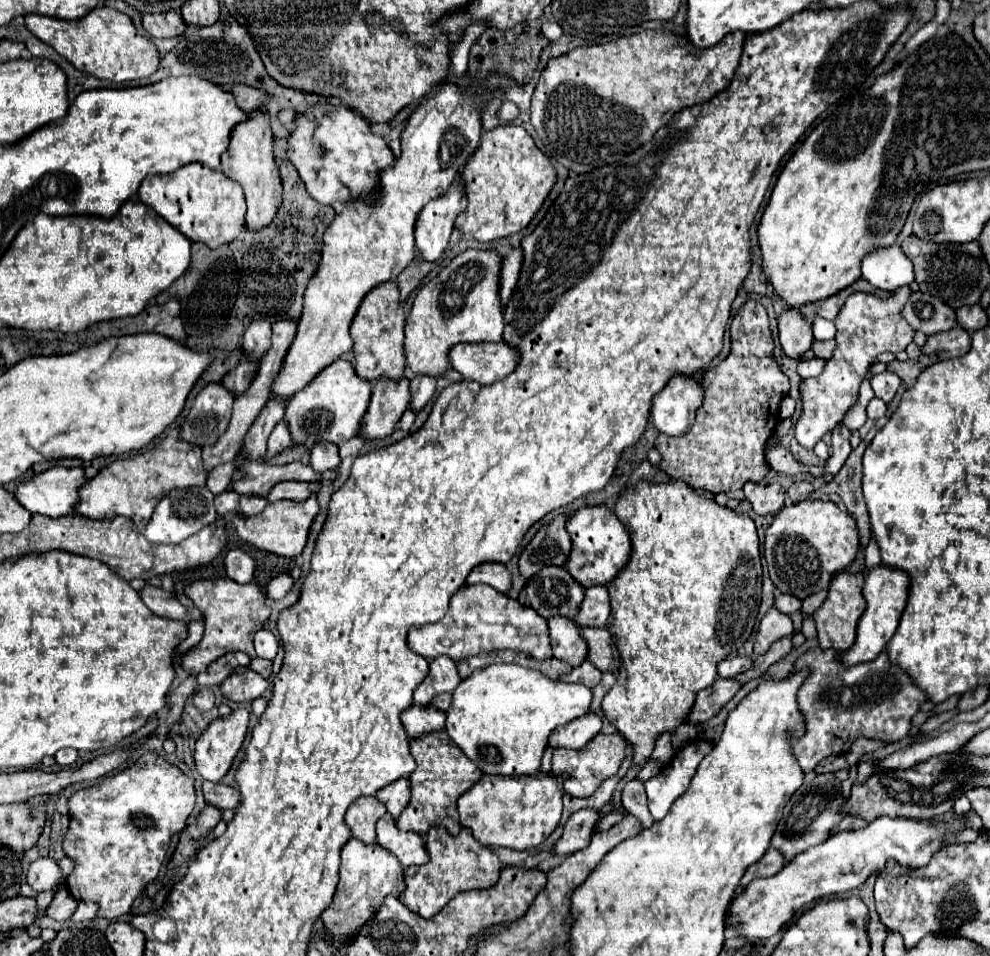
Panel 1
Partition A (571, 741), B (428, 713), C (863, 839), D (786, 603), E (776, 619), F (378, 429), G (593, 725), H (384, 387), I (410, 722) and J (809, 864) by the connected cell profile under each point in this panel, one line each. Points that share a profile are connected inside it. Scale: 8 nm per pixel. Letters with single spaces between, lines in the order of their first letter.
A G
B I
C J
D
E
F H

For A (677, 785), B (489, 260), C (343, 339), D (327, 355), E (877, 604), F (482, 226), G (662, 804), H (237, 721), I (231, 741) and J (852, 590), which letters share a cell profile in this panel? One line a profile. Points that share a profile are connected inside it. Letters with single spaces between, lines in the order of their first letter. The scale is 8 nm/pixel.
A G
B
C D
E
F
H I
J

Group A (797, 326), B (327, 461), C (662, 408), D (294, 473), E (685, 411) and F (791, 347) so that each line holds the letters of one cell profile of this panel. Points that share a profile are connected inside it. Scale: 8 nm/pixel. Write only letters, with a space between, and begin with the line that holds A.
A F
B
C E
D

